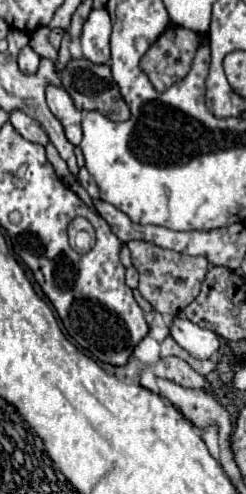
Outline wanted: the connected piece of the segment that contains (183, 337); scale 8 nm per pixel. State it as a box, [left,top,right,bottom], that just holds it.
[170,318,220,360]

